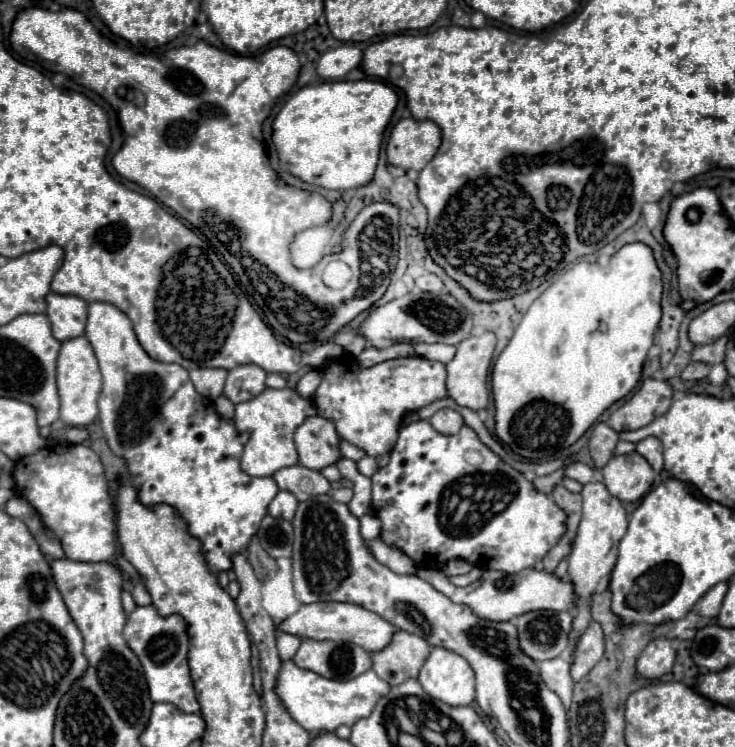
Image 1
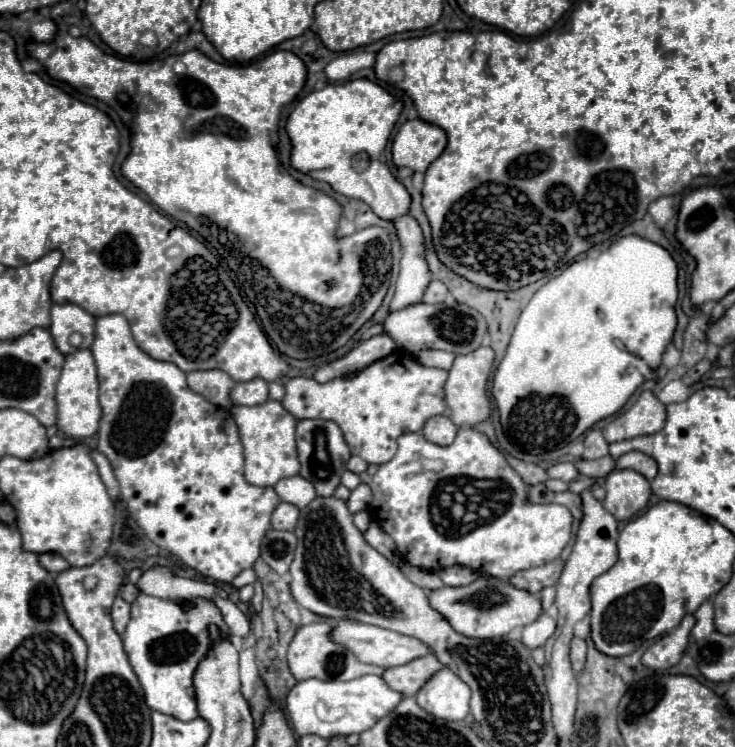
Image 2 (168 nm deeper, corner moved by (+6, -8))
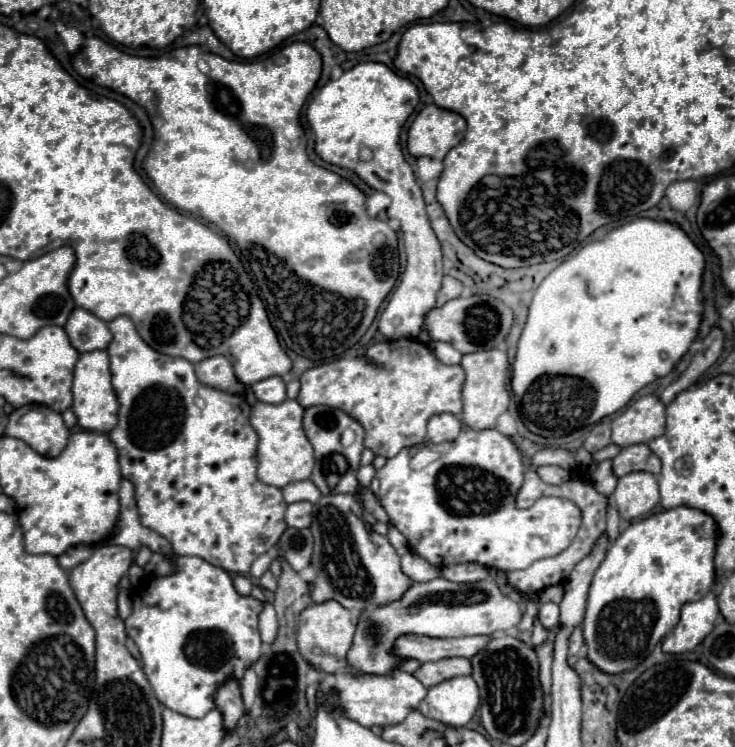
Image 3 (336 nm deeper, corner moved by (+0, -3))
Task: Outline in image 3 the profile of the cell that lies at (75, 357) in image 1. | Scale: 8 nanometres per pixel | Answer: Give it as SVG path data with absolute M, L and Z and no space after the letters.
M90 351L82 353L76 369L74 369L74 413L78 417L78 425L88 431L100 431L100 433L110 433L116 423L118 423L118 397L112 387L112 373L110 373L110 357L106 351Z

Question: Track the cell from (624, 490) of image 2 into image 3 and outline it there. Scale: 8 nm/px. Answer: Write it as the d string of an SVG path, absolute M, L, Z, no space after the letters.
M628 473L618 479L618 487L612 493L612 501L624 519L638 519L650 513L658 501L658 481L652 473Z

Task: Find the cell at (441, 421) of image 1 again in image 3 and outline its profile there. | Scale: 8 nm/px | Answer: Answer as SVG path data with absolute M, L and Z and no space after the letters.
M450 413L434 415L428 421L428 441L432 441L432 443L452 441L458 437L460 429L462 429L462 423L456 415L450 415Z

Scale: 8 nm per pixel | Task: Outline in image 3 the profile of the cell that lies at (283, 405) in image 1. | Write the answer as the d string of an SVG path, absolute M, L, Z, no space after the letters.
M286 399L284 403L278 403L278 405L270 405L270 403L252 405L250 423L260 437L258 441L258 479L262 483L282 489L288 483L304 481L310 477L312 467L314 467L314 449L308 437L304 435L302 415L304 415L304 407L294 399Z

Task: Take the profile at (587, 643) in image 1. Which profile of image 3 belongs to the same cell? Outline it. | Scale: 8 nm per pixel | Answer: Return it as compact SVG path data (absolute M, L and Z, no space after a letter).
M574 627L570 639L568 639L568 665L572 667L578 657L582 655L582 649L584 649L584 639L582 639L582 629L580 627Z

